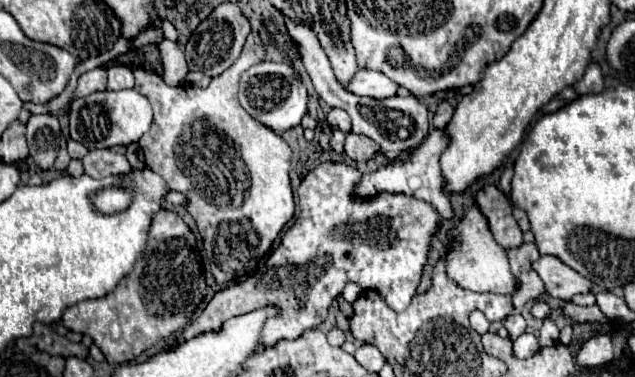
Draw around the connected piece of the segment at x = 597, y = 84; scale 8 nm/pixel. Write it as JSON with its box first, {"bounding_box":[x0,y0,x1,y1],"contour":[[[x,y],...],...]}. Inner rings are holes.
{"bounding_box":[574,61,604,95],"contour":[[[590,61],[586,67],[586,73],[580,81],[576,81],[574,91],[578,95],[586,95],[586,93],[600,93],[604,89],[604,79],[602,79],[602,69],[598,61]]]}

